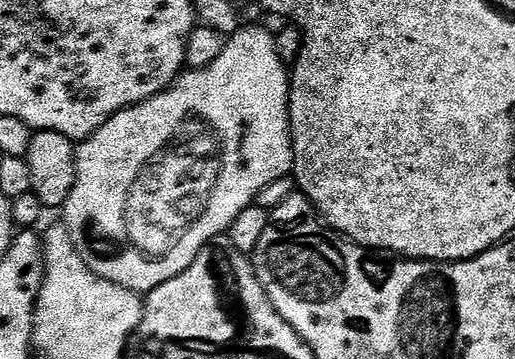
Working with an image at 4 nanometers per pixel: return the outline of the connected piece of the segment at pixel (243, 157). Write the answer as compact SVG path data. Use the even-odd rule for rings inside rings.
M244 24L224 40L221 55L217 55L217 59L213 59L209 67L184 72L174 85L170 85L156 97L122 109L86 141L78 142L75 162L77 179L69 199L63 204L61 221L87 266L101 275L101 279L117 283L140 295L152 293L154 289L161 287L161 283L181 275L181 271L185 271L189 263L197 259L206 245L222 238L219 236L222 233L224 236L230 230L233 219L237 219L237 215L241 215L245 207L256 204L260 191L277 179L292 176L295 156L291 146L291 83L288 66L283 65L277 55L275 35L263 28L262 24ZM186 117L200 117L215 128L214 136L221 150L219 178L216 179L203 213L178 235L166 254L150 258L143 256L136 248L129 247L126 199L139 173L171 145L170 141L174 139L175 132L182 127Z

